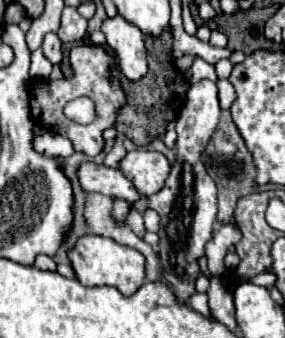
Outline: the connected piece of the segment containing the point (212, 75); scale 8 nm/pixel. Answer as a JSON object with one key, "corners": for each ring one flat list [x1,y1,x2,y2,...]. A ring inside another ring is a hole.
{"corners":[[196,57,196,61,192,63,192,67,186,71,186,77,190,83,196,83,200,79,210,79,210,81,218,81,218,75,214,71,214,65,206,63,204,59]]}

